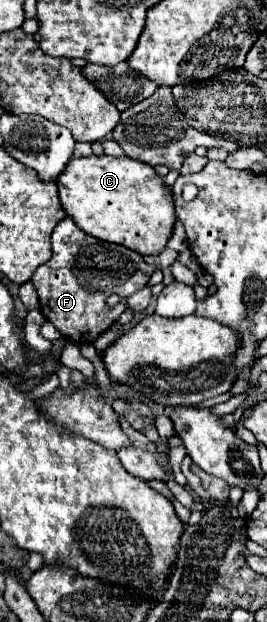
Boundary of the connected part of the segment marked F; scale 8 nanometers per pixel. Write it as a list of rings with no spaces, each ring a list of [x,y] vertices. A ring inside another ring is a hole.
[[[69,216],[55,226],[51,240],[51,260],[39,266],[31,278],[39,294],[43,310],[41,314],[73,344],[91,344],[99,334],[113,326],[125,310],[123,302],[109,308],[107,298],[111,294],[127,298],[129,294],[135,294],[137,290],[145,288],[153,274],[153,268],[143,260],[141,254],[125,246],[109,244],[85,234],[75,226],[75,222]]]

